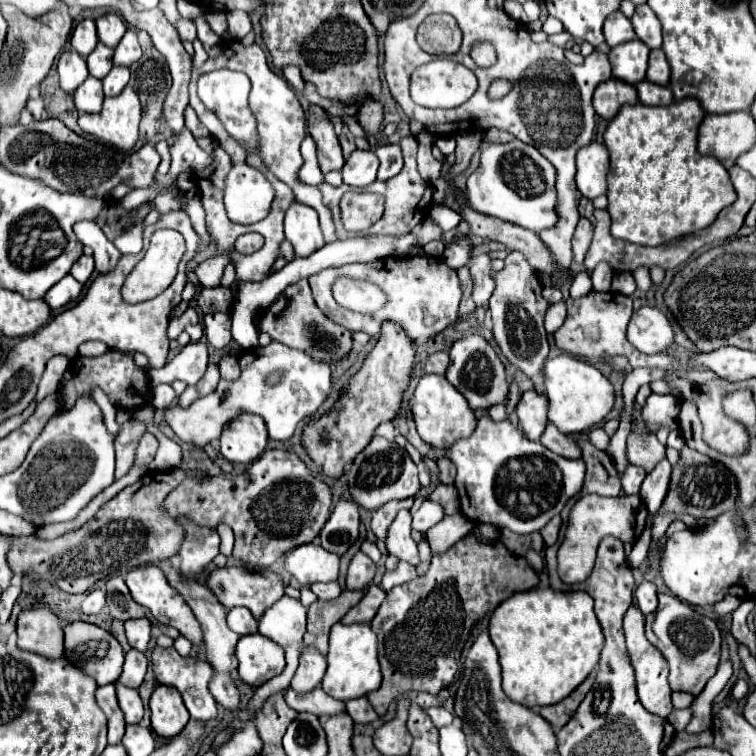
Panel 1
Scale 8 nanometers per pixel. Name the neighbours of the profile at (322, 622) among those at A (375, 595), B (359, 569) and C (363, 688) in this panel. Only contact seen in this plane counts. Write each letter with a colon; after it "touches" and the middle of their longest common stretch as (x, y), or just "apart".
A: touches (352, 606)
B: touches (355, 590)
C: touches (328, 637)

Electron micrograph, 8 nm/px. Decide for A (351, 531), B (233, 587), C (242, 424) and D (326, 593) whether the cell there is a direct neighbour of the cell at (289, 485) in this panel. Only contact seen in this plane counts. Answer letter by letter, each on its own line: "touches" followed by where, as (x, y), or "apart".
A: touches (324, 524)
B: touches (259, 569)
C: touches (258, 458)
D: apart

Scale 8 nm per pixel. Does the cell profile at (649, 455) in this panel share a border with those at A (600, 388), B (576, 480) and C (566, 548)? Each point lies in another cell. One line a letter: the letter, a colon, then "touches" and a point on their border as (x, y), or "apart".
A: apart
B: apart
C: apart

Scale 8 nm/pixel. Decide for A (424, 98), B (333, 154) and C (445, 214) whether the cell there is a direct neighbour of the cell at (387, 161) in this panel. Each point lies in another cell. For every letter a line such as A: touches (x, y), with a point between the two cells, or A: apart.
A: apart
B: apart
C: apart

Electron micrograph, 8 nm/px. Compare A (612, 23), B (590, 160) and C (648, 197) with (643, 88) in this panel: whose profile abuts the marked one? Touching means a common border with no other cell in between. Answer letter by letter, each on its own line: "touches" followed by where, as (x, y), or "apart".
A: apart
B: apart
C: touches (655, 105)

